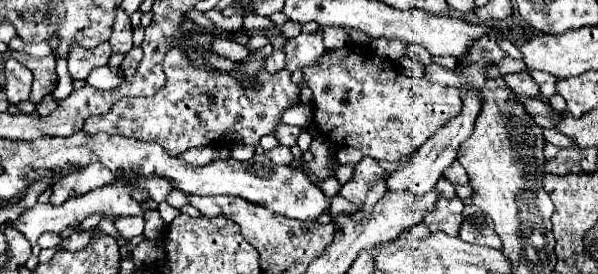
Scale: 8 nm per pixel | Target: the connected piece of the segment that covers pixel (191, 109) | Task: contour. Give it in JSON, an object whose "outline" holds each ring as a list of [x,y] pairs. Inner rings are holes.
{"outline":[[[176,48],[164,58],[164,74],[168,82],[156,92],[156,96],[122,98],[108,114],[88,118],[84,132],[88,136],[108,132],[146,142],[160,142],[172,156],[180,156],[190,148],[218,144],[226,132],[238,132],[244,138],[244,144],[258,146],[264,134],[274,132],[276,124],[280,122],[280,112],[294,106],[300,94],[300,88],[290,80],[288,70],[280,70],[280,74],[268,74],[264,70],[264,60],[254,54],[242,60],[234,74],[228,74],[196,70],[188,62],[184,50]]]}

